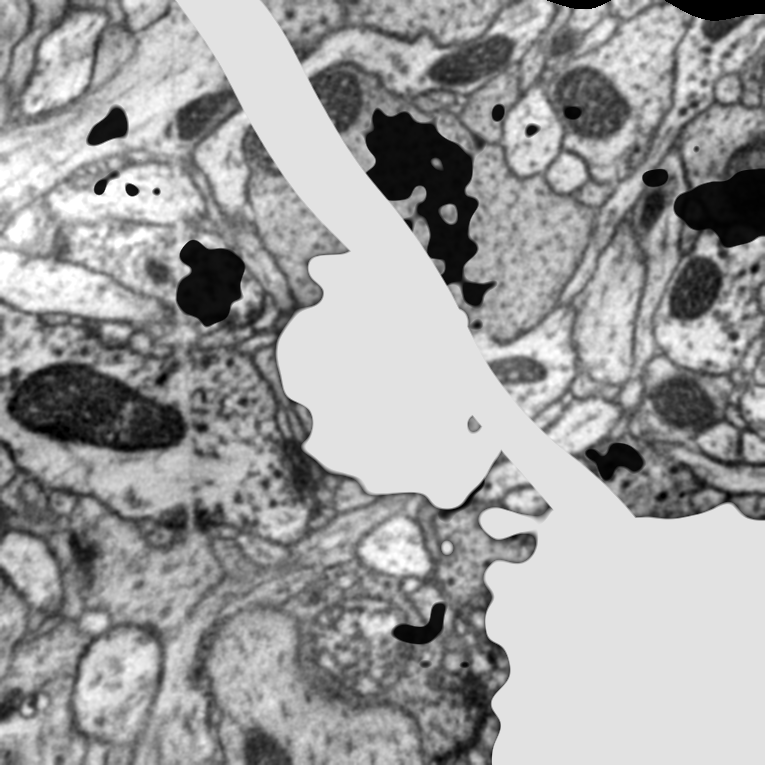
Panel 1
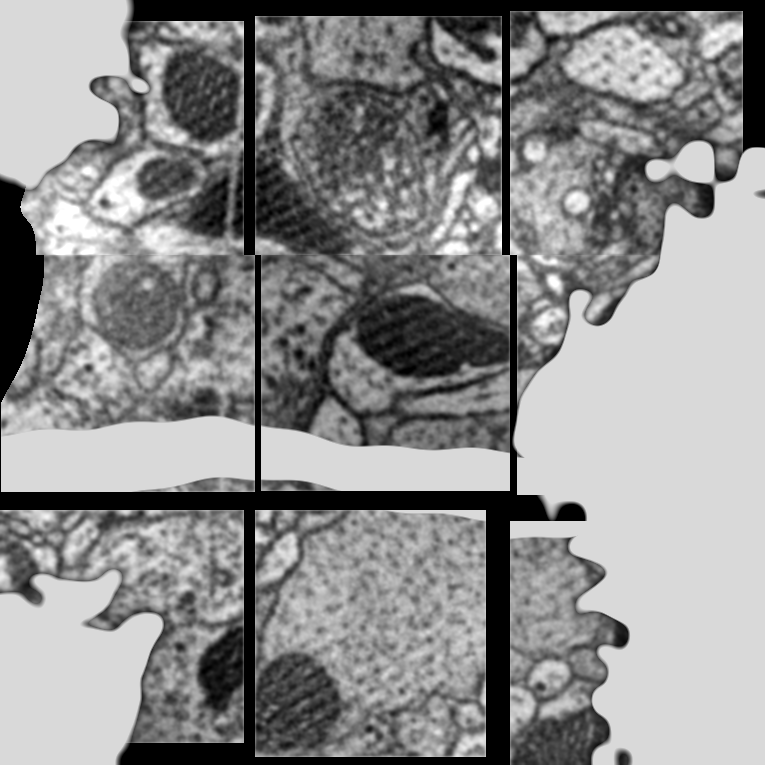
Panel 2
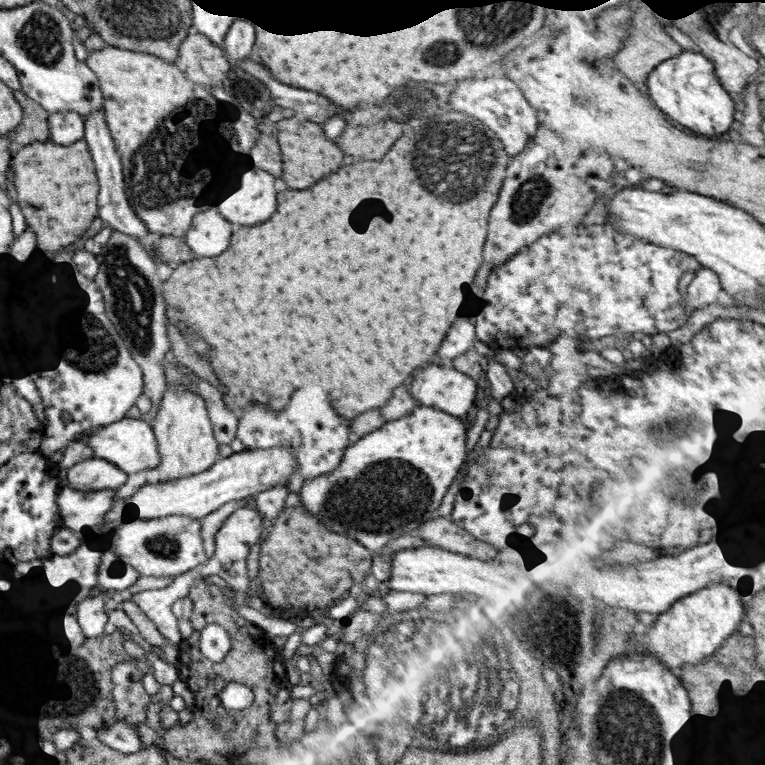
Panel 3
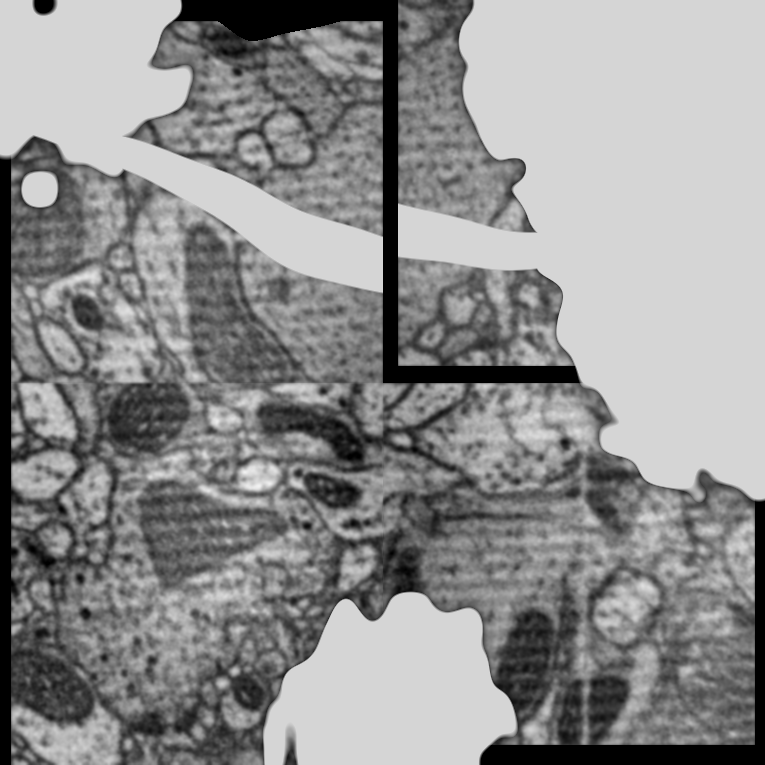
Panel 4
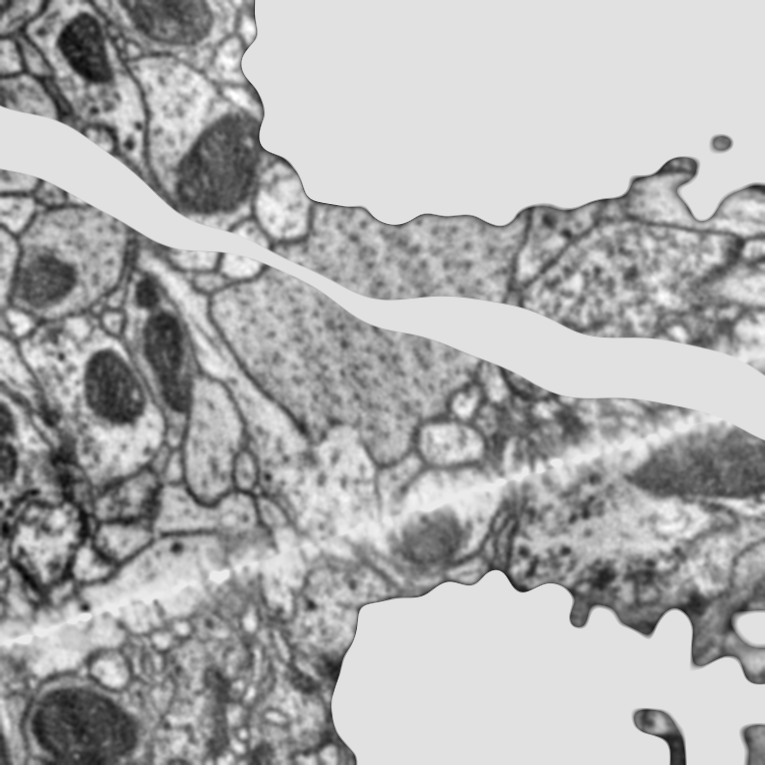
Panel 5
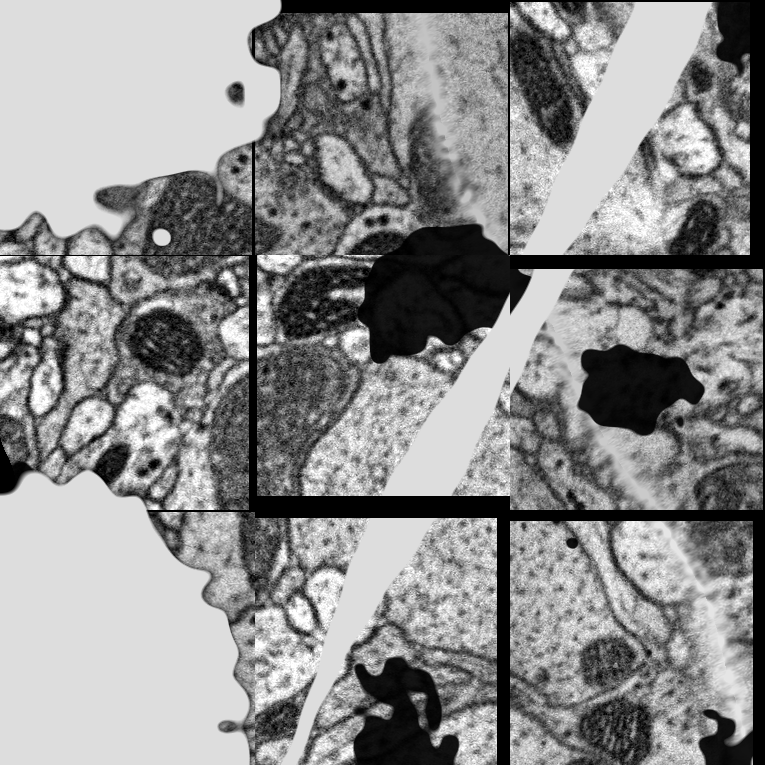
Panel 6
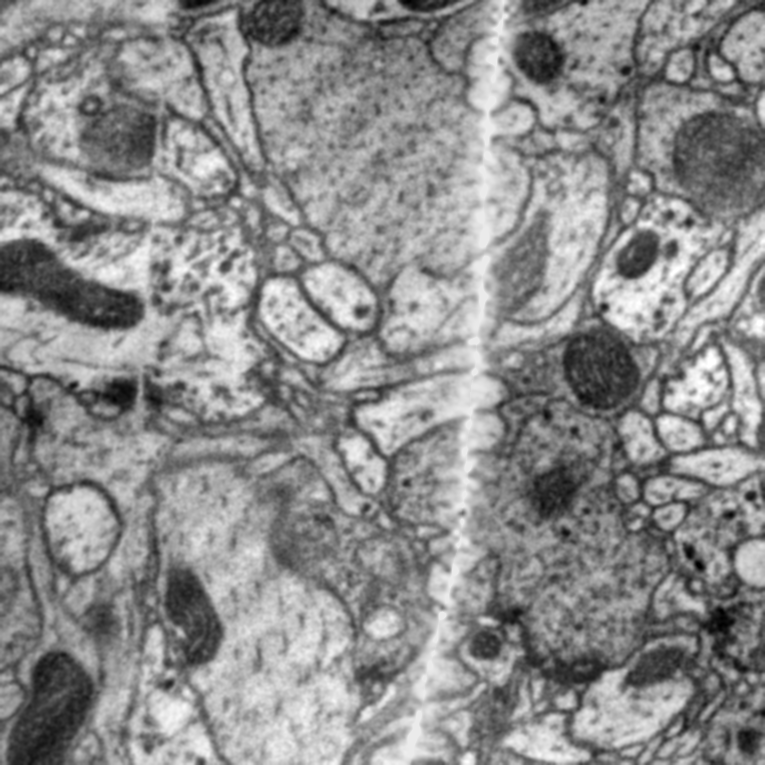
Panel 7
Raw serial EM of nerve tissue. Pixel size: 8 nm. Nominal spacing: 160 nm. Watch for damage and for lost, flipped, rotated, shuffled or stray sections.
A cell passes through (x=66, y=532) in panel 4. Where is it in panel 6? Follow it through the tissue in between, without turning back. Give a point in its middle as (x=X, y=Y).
(x=50, y=244)

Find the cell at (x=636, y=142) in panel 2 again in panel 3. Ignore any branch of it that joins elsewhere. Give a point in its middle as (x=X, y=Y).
(x=124, y=739)

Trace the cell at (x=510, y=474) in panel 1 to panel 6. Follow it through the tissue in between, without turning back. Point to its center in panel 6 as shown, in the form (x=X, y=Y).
(x=386, y=246)

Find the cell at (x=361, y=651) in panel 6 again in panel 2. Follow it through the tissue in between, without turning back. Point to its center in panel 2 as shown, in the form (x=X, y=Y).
(x=428, y=734)

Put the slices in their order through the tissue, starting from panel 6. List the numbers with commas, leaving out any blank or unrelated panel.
6, 4, 7, 1, 5, 3, 2

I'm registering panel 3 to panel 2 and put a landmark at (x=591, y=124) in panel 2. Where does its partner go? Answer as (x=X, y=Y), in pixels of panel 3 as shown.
(x=204, y=762)

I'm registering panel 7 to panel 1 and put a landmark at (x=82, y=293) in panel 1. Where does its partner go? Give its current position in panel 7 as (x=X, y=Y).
(x=53, y=165)

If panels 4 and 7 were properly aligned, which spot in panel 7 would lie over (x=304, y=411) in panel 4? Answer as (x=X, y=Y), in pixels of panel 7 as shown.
(x=450, y=331)

